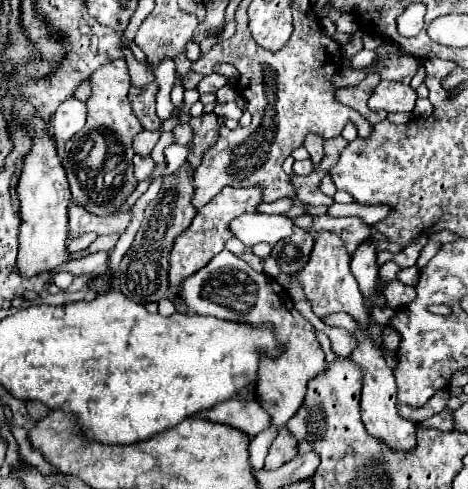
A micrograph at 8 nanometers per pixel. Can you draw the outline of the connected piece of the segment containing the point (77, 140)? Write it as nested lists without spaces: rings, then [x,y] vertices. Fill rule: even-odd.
[[[123,58],[101,66],[91,78],[91,98],[87,100],[87,122],[67,142],[63,150],[63,168],[71,186],[73,200],[83,204],[89,212],[97,214],[103,204],[119,204],[133,194],[137,180],[133,178],[133,148],[131,140],[143,130],[131,110],[127,92],[131,88],[127,64]],[[101,138],[101,140],[97,140]]]

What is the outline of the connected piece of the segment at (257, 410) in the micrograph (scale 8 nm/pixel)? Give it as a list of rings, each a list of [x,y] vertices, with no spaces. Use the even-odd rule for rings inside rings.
[[[255,398],[223,402],[207,412],[201,412],[199,418],[207,418],[207,420],[219,422],[219,424],[229,424],[233,428],[247,432],[251,438],[271,426],[271,416],[267,416],[267,412],[263,412],[261,404]]]

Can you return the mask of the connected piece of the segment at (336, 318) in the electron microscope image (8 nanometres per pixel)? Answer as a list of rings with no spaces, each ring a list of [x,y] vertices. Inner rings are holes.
[[[331,314],[331,316],[327,316],[323,322],[325,322],[325,324],[331,324],[331,326],[344,328],[349,332],[354,332],[359,328],[359,324],[348,314]]]

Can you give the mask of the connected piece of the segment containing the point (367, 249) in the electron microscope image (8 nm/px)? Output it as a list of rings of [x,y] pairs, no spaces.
[[[371,240],[363,242],[359,250],[351,258],[351,272],[359,284],[359,290],[363,292],[363,298],[371,298],[377,294],[377,278],[379,278],[379,266],[375,262],[375,246]]]

